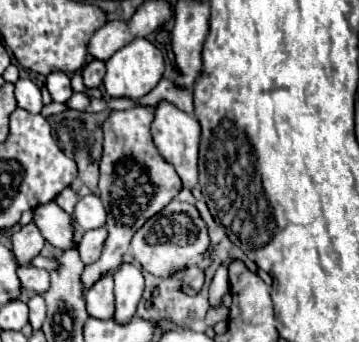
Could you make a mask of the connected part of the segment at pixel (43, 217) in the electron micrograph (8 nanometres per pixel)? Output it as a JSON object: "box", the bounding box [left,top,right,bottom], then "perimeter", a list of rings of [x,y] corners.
{"box":[35,202,77,250],"perimeter":[[[47,202],[35,208],[35,220],[37,228],[41,230],[43,238],[59,248],[59,250],[69,250],[69,246],[77,246],[73,242],[73,226],[77,224],[71,214],[61,210],[55,202]]]}

